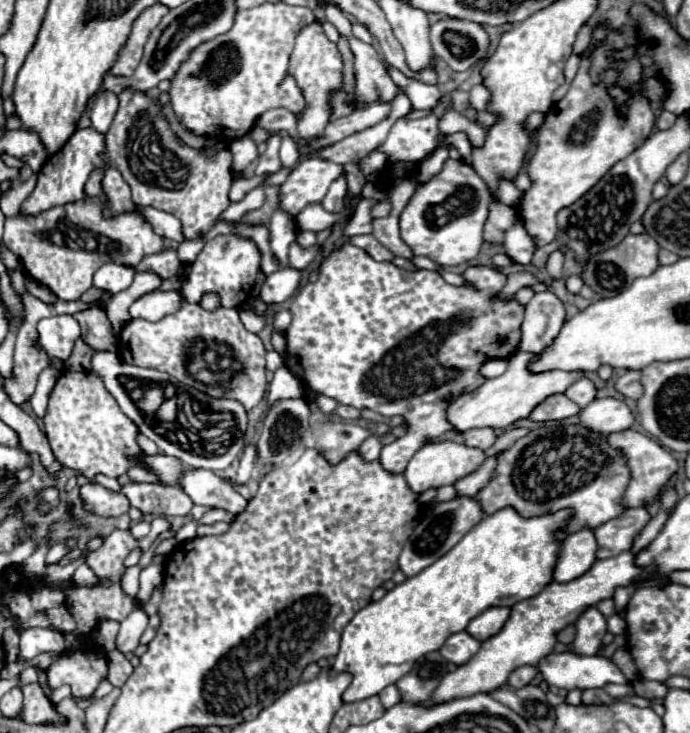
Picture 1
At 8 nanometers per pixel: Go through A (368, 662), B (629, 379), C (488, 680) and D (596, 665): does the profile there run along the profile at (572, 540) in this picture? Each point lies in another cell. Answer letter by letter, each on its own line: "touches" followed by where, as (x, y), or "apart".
A: touches (555, 562)
B: apart
C: touches (578, 576)
D: apart

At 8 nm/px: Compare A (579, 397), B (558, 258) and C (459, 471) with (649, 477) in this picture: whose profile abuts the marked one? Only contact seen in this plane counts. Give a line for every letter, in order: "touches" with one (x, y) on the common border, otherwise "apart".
A: apart
B: apart
C: apart

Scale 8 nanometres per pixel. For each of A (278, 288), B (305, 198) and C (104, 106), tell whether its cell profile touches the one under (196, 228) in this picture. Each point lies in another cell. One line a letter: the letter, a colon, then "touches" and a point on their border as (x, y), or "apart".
A: apart
B: apart
C: touches (115, 113)

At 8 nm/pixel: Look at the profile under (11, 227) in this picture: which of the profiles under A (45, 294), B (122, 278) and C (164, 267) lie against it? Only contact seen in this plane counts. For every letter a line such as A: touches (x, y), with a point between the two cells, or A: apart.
A: touches (44, 284)
B: touches (113, 262)
C: touches (148, 256)

